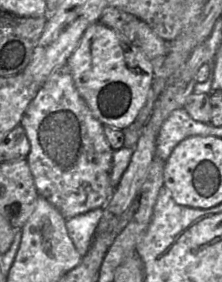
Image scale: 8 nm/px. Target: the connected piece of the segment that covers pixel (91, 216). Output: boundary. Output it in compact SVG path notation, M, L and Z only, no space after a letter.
M94 209L66 219L66 228L73 244L83 257L89 250L104 209Z

